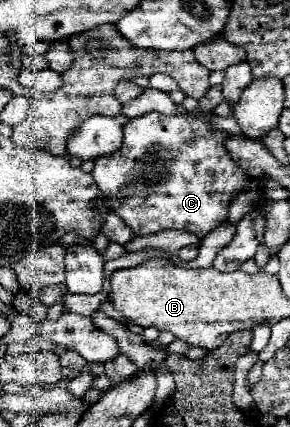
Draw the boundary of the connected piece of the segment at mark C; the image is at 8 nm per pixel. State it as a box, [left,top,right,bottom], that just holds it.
[92,112,250,238]

